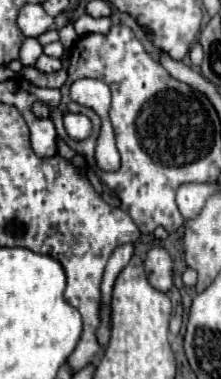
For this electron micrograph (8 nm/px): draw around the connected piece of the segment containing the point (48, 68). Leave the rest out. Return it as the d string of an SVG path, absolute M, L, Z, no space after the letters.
M40 55L40 59L36 61L36 69L42 71L42 73L52 73L52 71L58 71L62 67L60 59L54 59L54 57L48 57L48 55Z

